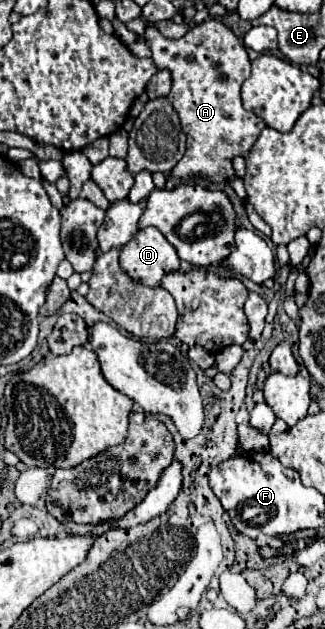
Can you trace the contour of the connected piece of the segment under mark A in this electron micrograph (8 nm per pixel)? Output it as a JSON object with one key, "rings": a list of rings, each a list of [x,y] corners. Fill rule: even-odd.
{"rings":[[[217,19],[195,25],[181,39],[167,39],[153,27],[145,29],[145,37],[155,65],[171,71],[173,87],[167,99],[179,113],[187,135],[187,151],[171,173],[177,179],[201,173],[211,181],[227,181],[233,175],[233,157],[247,155],[247,149],[251,149],[265,127],[263,119],[241,105],[239,89],[251,67],[243,43]]]}

